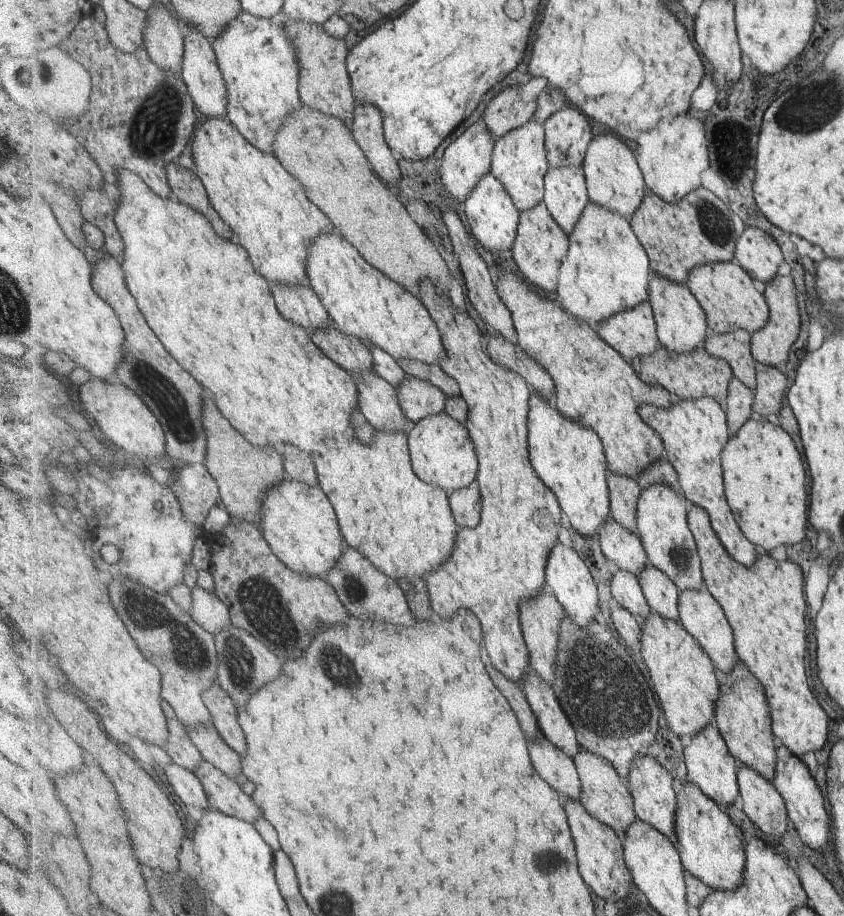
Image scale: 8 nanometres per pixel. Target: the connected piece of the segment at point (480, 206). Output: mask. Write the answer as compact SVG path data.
M493 174L485 176L477 184L477 188L465 200L464 205L469 228L485 250L493 250L495 254L499 254L499 250L513 250L515 242L517 242L517 234L519 234L521 213L517 210L513 198L509 196L509 192L505 190L505 186Z

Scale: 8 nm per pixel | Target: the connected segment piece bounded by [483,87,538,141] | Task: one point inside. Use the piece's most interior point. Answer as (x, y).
(506, 111)

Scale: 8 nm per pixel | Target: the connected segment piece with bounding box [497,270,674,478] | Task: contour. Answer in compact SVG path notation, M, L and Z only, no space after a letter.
M499 270L497 288L500 298L512 313L521 348L527 354L531 354L537 362L544 364L545 368L552 374L556 383L556 408L564 415L573 417L598 432L604 442L609 472L638 478L648 466L665 457L664 440L640 415L640 406L649 403L659 407L670 407L674 399L673 394L662 384L655 383L652 385L641 380L634 365L625 360L622 354L617 352L606 340L603 340L596 327L583 322L583 320L573 318L561 306L557 306L553 300L546 300L541 298L539 294L535 294L533 288L529 288L529 284L521 276L517 276L515 272L505 272L505 270L501 272Z

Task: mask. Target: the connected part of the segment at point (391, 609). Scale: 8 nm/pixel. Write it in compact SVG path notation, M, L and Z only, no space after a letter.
M347 544L337 564L327 573L326 578L336 588L340 599L349 609L351 617L367 618L367 616L381 616L385 620L393 620L393 624L411 626L411 610L403 588L393 577L376 567L358 548Z

